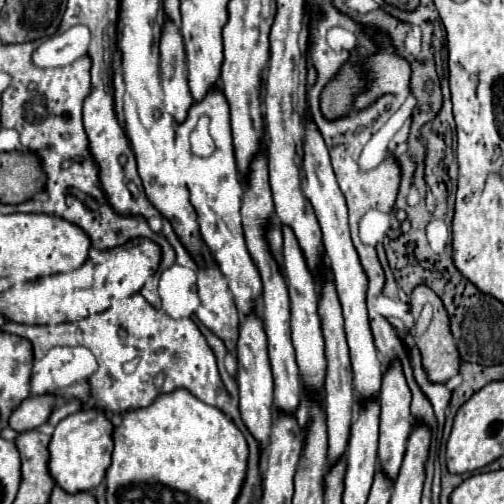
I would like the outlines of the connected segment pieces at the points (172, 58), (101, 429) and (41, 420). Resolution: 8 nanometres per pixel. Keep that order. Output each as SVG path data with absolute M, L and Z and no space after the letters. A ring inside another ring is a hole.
M165 19L163 33L159 41L161 53L161 87L165 109L175 117L177 123L183 123L187 109L193 105L193 97L187 81L187 61L185 45L179 25L171 19Z
M77 411L65 417L49 441L49 473L65 493L93 491L111 465L113 423L99 411Z
M31 397L21 401L21 405L11 413L9 417L9 427L15 429L17 433L37 429L47 423L49 413L55 407L53 397Z

